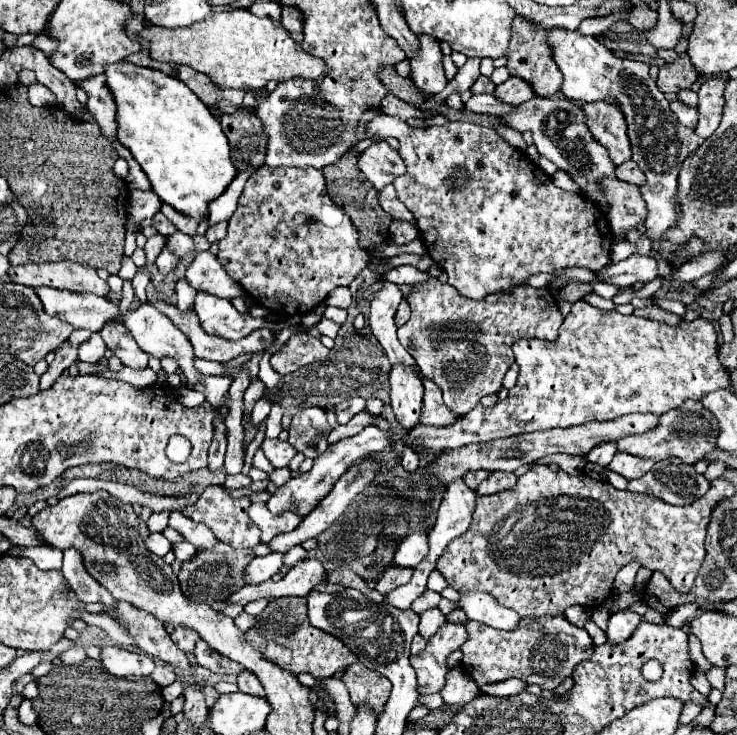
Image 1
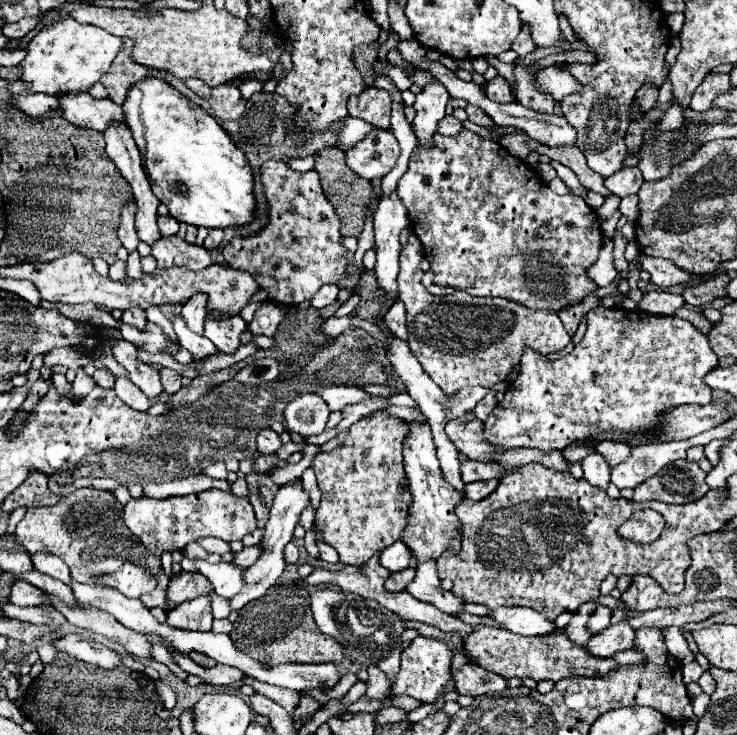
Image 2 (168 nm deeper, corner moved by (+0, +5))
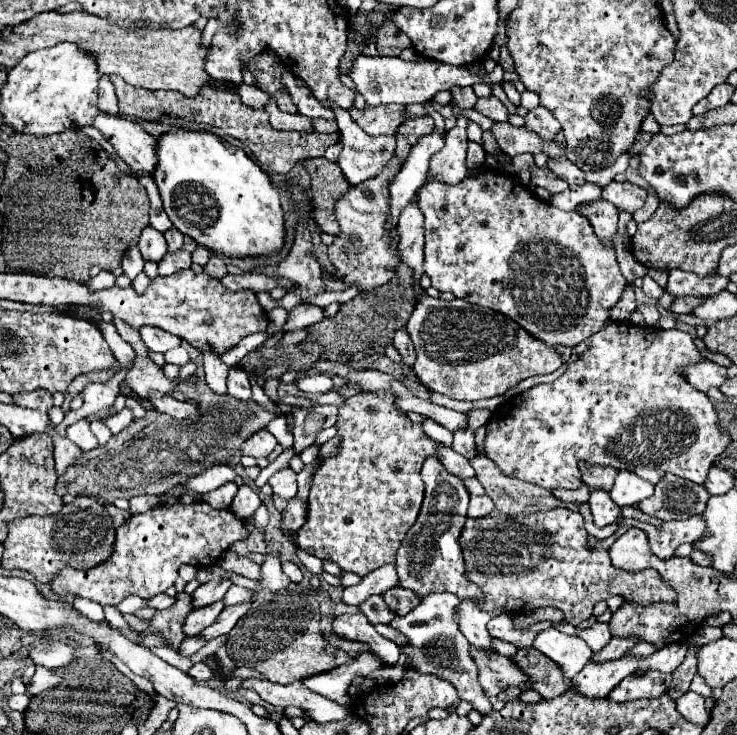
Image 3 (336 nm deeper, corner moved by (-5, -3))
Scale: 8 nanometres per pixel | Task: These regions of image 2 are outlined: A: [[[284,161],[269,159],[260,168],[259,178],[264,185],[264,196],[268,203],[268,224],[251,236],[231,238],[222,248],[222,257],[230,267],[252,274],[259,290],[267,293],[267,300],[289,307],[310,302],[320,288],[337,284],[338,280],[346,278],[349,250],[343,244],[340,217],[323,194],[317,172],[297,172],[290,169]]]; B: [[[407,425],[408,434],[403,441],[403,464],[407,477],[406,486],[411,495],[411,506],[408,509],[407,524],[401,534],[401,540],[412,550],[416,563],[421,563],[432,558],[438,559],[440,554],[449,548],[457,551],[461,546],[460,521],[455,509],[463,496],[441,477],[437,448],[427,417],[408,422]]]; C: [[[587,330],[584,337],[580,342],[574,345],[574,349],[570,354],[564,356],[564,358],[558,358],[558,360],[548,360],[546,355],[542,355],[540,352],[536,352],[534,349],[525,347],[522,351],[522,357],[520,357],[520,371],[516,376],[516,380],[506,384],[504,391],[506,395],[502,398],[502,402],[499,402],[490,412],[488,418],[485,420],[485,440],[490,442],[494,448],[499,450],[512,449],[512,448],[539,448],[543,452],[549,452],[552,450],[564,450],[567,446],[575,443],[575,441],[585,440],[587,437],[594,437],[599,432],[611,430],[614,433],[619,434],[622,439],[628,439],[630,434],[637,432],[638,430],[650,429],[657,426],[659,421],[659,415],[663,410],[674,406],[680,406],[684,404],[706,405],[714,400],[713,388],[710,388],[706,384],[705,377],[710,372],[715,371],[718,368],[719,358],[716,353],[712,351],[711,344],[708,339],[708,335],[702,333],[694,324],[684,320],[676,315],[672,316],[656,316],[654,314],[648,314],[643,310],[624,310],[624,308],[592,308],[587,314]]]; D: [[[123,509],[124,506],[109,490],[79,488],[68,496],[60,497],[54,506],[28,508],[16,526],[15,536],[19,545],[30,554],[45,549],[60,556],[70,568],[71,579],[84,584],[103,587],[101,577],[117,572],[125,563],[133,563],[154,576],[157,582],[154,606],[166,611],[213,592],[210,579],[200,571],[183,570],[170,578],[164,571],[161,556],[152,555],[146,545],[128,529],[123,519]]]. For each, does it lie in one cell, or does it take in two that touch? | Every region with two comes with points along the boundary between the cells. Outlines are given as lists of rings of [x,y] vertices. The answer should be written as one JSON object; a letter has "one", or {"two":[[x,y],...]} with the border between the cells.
{"A":"one","B":"one","C":"one","D":{"two":[[171,578],[166,590],[167,606],[164,608]]}}

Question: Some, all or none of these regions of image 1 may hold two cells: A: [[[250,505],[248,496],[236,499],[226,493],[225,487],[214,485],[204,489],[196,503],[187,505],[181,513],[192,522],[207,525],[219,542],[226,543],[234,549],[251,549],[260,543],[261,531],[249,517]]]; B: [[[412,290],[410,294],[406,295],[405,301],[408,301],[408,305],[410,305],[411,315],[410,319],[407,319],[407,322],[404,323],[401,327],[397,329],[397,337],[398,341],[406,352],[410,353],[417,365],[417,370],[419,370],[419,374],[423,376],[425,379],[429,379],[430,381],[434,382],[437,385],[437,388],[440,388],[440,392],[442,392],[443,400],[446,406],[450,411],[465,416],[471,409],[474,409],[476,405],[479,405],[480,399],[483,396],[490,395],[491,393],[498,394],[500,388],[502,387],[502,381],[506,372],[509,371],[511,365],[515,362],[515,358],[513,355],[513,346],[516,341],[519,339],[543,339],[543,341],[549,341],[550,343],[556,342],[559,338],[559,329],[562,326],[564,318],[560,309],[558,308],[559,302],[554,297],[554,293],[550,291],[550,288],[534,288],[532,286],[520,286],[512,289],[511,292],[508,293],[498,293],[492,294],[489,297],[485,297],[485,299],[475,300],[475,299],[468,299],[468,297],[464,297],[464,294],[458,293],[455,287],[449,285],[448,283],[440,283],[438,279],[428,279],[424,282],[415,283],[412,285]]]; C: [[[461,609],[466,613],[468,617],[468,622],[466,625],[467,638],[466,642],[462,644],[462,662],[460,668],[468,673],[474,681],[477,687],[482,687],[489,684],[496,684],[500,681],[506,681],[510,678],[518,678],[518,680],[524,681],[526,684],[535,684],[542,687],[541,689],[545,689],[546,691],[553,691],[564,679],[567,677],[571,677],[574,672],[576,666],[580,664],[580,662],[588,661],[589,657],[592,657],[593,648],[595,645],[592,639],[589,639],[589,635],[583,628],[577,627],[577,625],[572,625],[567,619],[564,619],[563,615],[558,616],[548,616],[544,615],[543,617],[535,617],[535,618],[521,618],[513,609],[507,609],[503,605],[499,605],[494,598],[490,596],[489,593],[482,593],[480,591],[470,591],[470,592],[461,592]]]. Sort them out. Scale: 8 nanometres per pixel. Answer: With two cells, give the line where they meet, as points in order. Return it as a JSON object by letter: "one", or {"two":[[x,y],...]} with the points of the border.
{"A":"one","B":"one","C":{"two":[[521,618],[518,625],[510,630],[502,630],[476,620],[469,620]]}}

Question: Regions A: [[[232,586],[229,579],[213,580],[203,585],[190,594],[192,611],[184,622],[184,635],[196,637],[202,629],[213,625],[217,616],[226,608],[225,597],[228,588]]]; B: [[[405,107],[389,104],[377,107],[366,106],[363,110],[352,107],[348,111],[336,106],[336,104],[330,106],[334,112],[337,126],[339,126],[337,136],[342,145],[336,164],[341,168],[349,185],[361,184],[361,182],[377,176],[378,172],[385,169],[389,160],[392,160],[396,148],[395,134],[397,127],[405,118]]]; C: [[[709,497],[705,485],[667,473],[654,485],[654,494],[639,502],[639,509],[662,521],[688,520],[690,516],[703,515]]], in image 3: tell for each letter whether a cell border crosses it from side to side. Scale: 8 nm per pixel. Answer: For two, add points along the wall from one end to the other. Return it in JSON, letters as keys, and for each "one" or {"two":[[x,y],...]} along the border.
{"A":{"two":[[221,600],[219,599],[208,606],[192,609]]},"B":{"two":[[349,111],[350,117],[365,132],[371,135],[394,135]]},"C":"one"}

